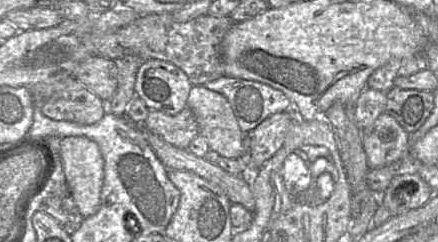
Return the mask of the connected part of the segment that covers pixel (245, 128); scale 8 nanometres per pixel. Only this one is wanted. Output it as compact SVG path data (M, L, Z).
M222 76L203 86L227 98L244 134L273 114L295 110L284 93L258 81Z

